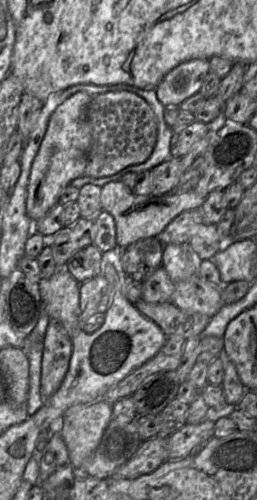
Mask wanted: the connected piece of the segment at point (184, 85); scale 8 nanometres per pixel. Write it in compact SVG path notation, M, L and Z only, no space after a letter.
M191 59L169 71L155 87L159 101L165 107L178 107L198 93L210 71L209 59Z

